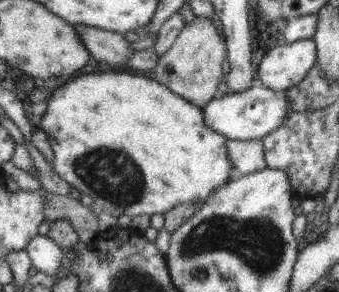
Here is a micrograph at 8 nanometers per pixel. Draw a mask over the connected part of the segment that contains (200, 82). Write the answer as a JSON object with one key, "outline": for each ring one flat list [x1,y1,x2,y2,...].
{"outline":[[196,17,195,23,186,25,171,49,161,56,155,66,154,80,167,86,187,102,203,107,213,99,215,91,222,88,222,64,227,60,227,42,213,25,211,18]]}

